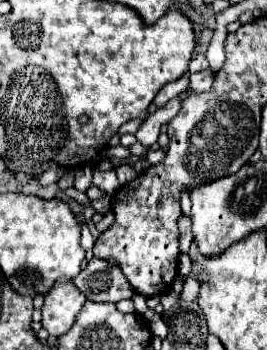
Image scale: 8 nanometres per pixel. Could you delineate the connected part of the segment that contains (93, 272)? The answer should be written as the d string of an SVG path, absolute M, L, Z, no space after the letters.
M92 258L72 282L92 302L120 302L134 296L134 288L120 268L100 258Z

